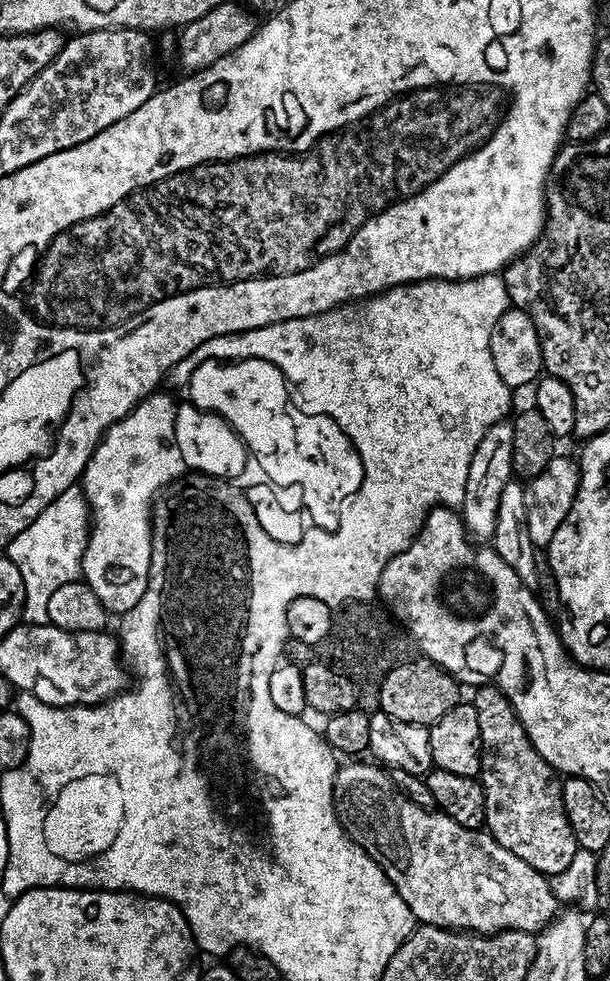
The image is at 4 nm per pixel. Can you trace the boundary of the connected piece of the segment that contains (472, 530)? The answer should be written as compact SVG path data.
M505 418L488 427L486 434L482 434L482 442L478 442L478 450L474 450L474 458L470 458L470 474L466 474L466 498L462 498L458 511L464 529L473 541L491 541L494 522L498 520L498 501L502 498L502 490L506 490L506 482L514 479L513 450L512 420Z

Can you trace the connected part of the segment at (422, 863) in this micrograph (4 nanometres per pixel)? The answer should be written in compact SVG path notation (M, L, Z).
M372 764L337 767L332 787L334 810L338 822L344 827L344 833L381 868L395 886L402 902L410 906L413 921L424 926L451 928L469 934L536 934L556 919L558 901L551 890L549 877L534 870L534 866L522 862L518 854L510 854L506 846L498 846L488 831L458 826L458 822L454 822L454 818L444 812L410 802L410 798L396 789L391 775L383 767Z

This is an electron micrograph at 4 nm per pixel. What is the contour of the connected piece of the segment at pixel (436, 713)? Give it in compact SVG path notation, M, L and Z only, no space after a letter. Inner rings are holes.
M427 658L412 659L405 659L403 664L394 666L384 675L384 681L378 685L378 708L390 718L398 718L398 722L430 726L438 722L446 710L461 703L462 688L445 668L439 668L434 661Z

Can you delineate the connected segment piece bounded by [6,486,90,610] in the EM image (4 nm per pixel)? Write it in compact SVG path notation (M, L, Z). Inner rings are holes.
M73 486L62 490L54 502L46 505L22 530L8 543L6 555L18 566L24 583L24 607L32 610L43 605L52 593L58 577L56 572L64 572L67 568L79 569L84 563L84 546L90 531L90 513L88 502L83 491Z

